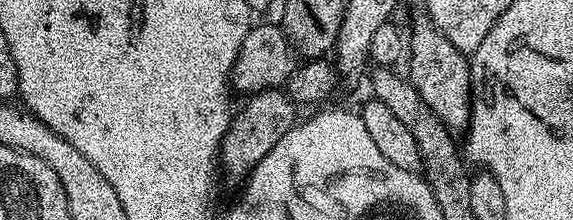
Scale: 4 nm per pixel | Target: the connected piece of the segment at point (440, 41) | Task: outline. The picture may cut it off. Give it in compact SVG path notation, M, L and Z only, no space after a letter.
M421 16L406 38L406 77L422 100L449 131L463 131L472 118L472 67L469 55L454 48L450 40L427 17Z

